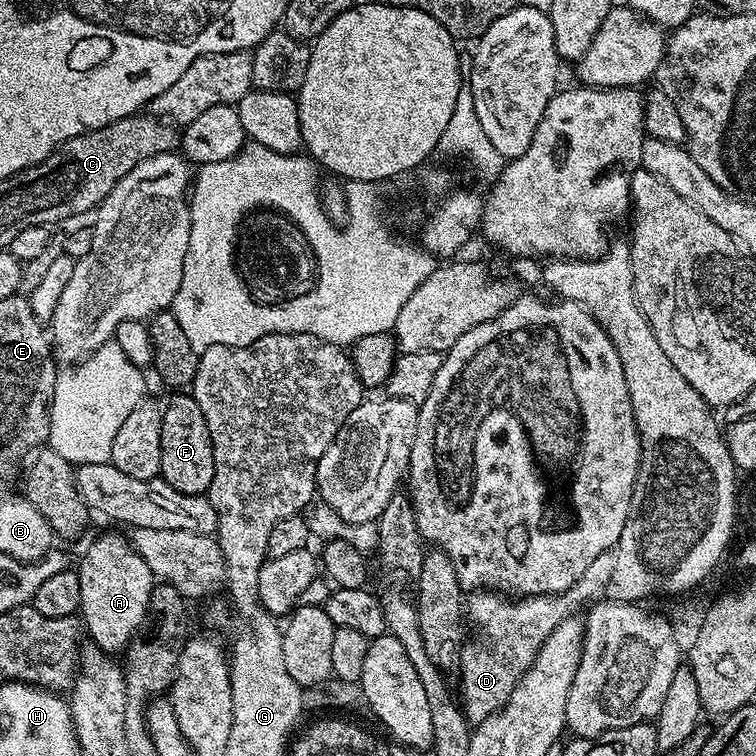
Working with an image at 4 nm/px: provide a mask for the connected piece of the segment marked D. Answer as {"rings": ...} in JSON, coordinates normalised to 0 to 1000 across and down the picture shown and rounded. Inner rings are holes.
{"rings":[[[815,725],[799,729],[780,743],[775,758],[770,759],[754,780],[738,787],[709,787],[681,792],[683,796],[669,796],[671,792],[655,782],[632,780],[623,787],[623,792],[618,792],[616,807],[620,819],[623,815],[643,839],[635,849],[624,853],[620,851],[612,856],[606,888],[607,896],[611,894],[611,937],[620,956],[635,956],[667,935],[684,902],[704,882],[716,854],[735,828],[755,816],[762,804],[786,788],[795,790],[794,786],[803,782],[816,743]]]}

